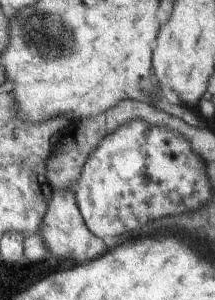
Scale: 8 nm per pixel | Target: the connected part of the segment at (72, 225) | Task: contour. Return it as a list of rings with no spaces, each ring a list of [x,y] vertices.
[[[73,189],[51,191],[51,198],[38,231],[44,245],[50,249],[50,255],[56,255],[60,259],[88,261],[88,259],[94,259],[106,251],[106,245],[102,245],[104,240],[92,235],[86,227],[84,218],[78,209]]]

